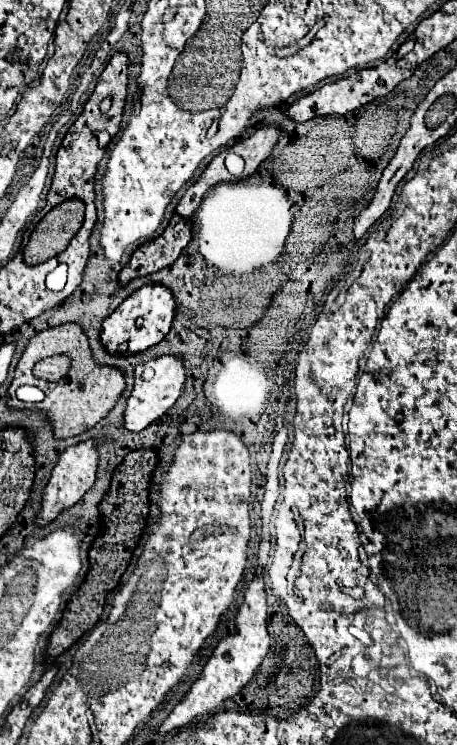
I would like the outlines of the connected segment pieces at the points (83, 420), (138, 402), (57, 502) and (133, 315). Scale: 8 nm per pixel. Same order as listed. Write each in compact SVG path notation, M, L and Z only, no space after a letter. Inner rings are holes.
M69 323L69 325L59 325L59 327L53 327L53 329L45 329L45 331L33 335L29 339L29 343L27 343L17 367L15 367L15 377L13 377L11 387L9 387L7 405L15 411L25 409L25 405L15 403L15 391L21 385L37 385L45 393L45 399L39 405L31 405L29 409L31 411L35 409L35 411L45 415L47 423L51 425L51 431L53 431L55 439L67 439L67 437L75 437L75 435L81 435L81 433L89 431L95 423L99 423L115 407L121 391L125 389L125 377L115 367L97 365L93 355L91 355L91 349L89 349L87 335L83 333L83 329L79 325ZM51 355L65 355L65 357L71 359L71 367L69 367L67 377L63 377L57 383L47 383L47 381L35 379L33 373L31 373L33 365L37 361L45 359L45 357L51 357Z
M163 355L159 359L151 359L147 363L141 363L135 367L135 381L133 381L133 391L127 399L125 415L123 415L123 427L127 431L139 433L145 427L149 427L153 421L157 421L165 411L179 399L185 383L185 369L181 357L173 355Z
M83 441L75 447L69 447L61 453L59 457L59 463L55 465L53 473L51 473L51 479L43 491L43 499L41 499L41 509L35 517L35 525L39 527L45 527L49 523L53 523L59 513L63 509L69 509L73 507L93 485L95 481L95 469L97 469L97 461L99 461L99 455L97 455L97 447L93 441Z
M145 285L137 289L129 299L125 299L105 321L99 333L99 339L107 353L111 355L135 355L143 353L149 347L161 343L171 329L175 315L175 301L167 287L163 285Z

